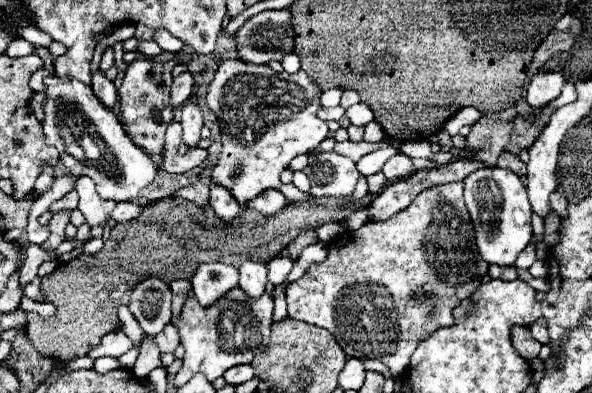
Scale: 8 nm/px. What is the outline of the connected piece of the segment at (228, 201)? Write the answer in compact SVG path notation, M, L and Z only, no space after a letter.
M218 184L210 186L210 206L214 208L214 214L226 222L234 220L234 216L238 216L238 212L242 210L232 194Z

